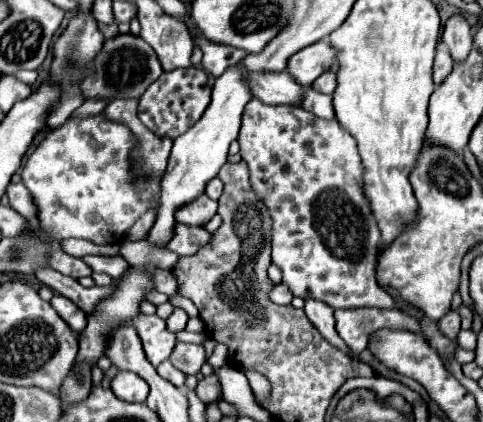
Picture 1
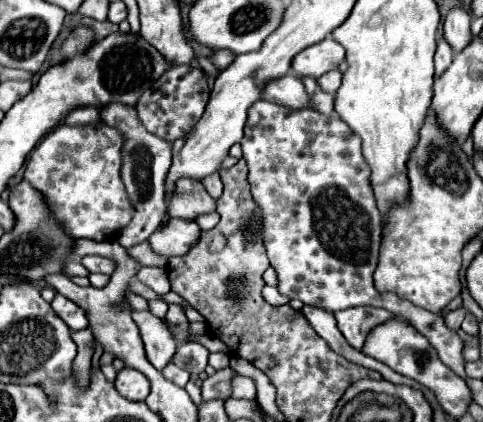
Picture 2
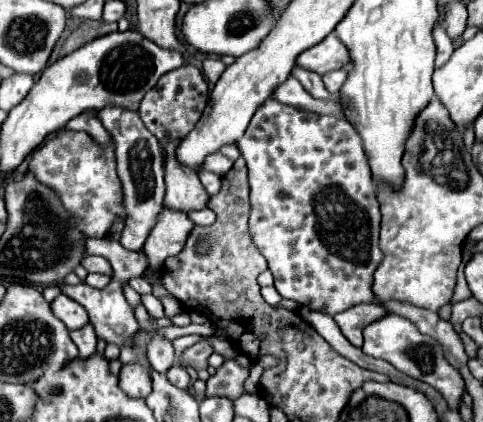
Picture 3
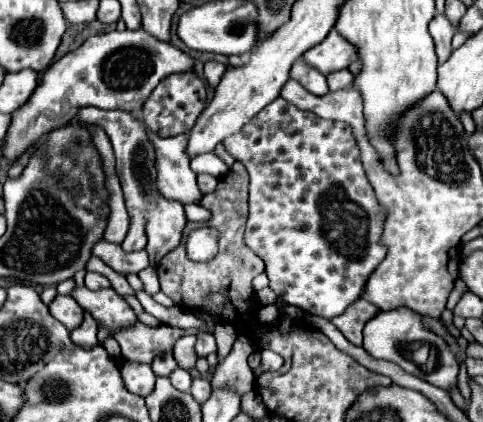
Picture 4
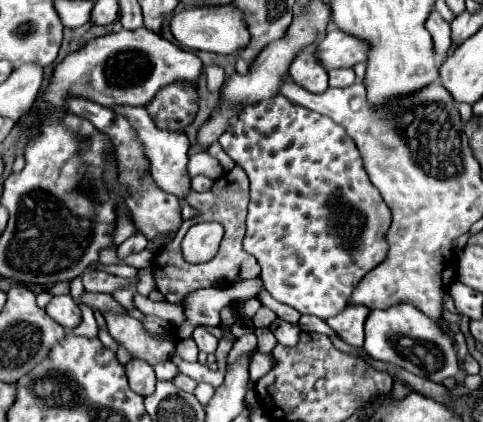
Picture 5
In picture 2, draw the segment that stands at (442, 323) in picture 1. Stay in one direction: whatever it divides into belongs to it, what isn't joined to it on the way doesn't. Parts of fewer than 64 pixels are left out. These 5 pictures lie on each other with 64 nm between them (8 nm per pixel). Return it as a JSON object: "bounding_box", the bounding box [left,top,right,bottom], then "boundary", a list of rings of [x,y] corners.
{"bounding_box":[444,308,466,332],"boundary":[[[458,308],[458,310],[448,312],[448,314],[444,316],[444,322],[448,324],[450,330],[458,332],[458,330],[460,330],[460,324],[462,324],[462,320],[464,320],[464,316],[466,316],[466,310],[464,310],[464,308]]]}

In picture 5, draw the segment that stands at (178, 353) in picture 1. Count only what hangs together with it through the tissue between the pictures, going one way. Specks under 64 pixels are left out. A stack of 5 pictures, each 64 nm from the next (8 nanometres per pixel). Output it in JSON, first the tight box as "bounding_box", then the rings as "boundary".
{"bounding_box":[192,328,218,354],"boundary":[[[196,328],[194,334],[192,334],[192,338],[196,340],[200,352],[206,352],[206,354],[216,352],[216,344],[218,344],[218,340],[216,340],[208,330],[204,330],[204,328]]]}

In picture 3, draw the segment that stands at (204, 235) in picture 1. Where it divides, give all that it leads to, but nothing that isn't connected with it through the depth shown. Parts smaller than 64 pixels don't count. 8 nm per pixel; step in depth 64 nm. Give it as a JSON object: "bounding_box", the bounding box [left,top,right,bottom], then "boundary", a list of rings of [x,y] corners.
{"bounding_box":[144,208,194,270],"boundary":[[[164,208],[160,220],[152,228],[144,252],[148,256],[150,268],[158,270],[168,256],[178,256],[194,228],[194,222],[184,212],[172,212]]]}

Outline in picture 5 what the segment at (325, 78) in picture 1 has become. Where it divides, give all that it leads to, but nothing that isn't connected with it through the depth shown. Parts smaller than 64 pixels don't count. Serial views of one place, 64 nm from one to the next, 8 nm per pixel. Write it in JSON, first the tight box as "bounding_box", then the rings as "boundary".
{"bounding_box":[328,68,354,88],"boundary":[[[344,68],[344,70],[332,70],[328,72],[330,76],[330,86],[332,88],[346,88],[354,84],[354,70],[352,68]]]}

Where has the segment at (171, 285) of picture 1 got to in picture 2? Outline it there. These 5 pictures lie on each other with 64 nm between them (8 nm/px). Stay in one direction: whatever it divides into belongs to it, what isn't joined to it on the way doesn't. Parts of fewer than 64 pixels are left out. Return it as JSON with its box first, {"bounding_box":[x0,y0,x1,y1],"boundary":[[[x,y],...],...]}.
{"bounding_box":[137,266,171,295],"boundary":[[[143,266],[139,269],[137,278],[150,286],[158,295],[166,294],[171,290],[168,274],[164,268]]]}

